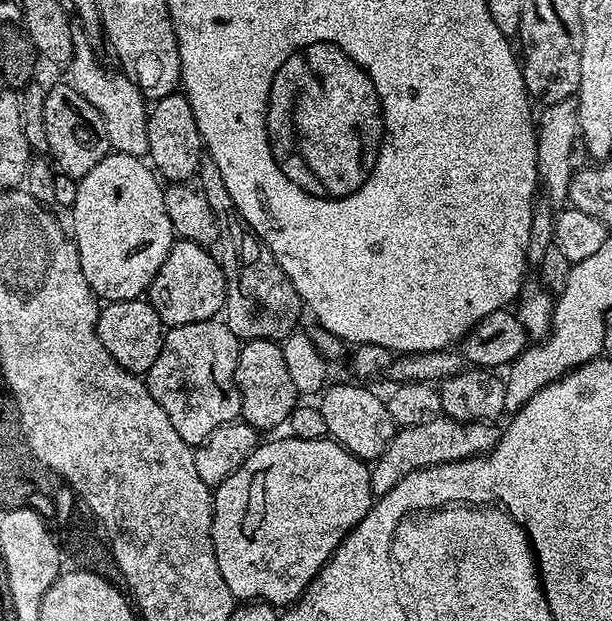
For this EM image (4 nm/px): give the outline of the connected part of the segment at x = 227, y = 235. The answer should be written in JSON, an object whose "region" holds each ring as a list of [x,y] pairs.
{"region":[[[205,158],[201,162],[199,179],[198,190],[206,197],[206,201],[210,201],[210,209],[214,209],[214,217],[220,230],[218,258],[228,281],[223,314],[230,333],[234,333],[241,341],[285,340],[298,327],[296,322],[300,319],[300,311],[302,312],[299,293],[294,285],[290,285],[290,277],[282,273],[282,265],[274,261],[270,249],[264,247],[263,241],[249,229],[246,220],[238,213],[230,192],[222,182],[222,173],[218,173],[218,165],[214,165],[212,159]]]}

